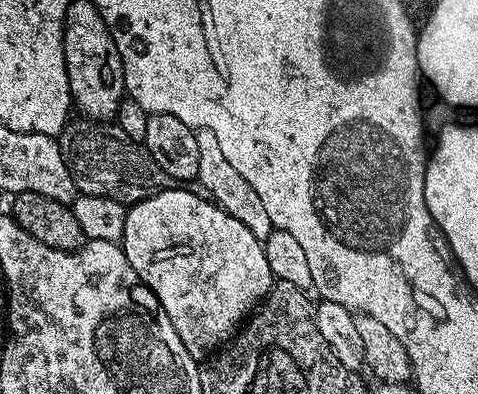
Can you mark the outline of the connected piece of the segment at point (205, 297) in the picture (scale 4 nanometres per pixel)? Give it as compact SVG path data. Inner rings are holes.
M161 191L158 195L152 195L152 193L146 194L143 199L134 202L126 210L125 224L123 225L123 233L121 234L119 246L124 251L129 262L129 268L133 270L134 276L144 283L146 287L149 287L151 293L155 293L155 297L159 301L163 313L167 313L171 325L175 325L175 333L179 333L179 341L183 341L187 353L191 353L193 359L201 361L210 356L217 348L226 344L234 336L238 328L246 322L250 312L273 290L275 278L271 271L271 266L267 263L262 240L257 239L255 233L251 233L251 229L247 229L247 225L243 225L243 221L235 221L235 217L231 217L223 208L218 207L216 203L202 197L200 194L198 195L193 191Z

